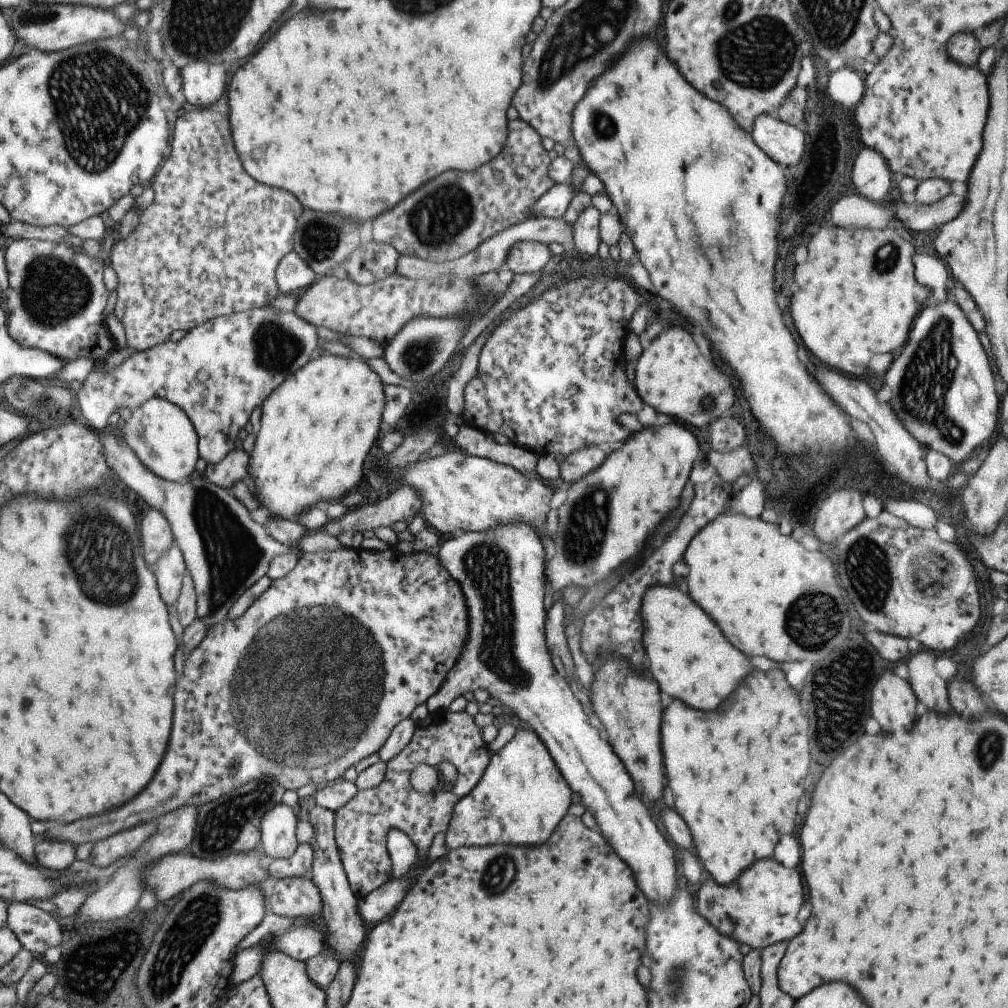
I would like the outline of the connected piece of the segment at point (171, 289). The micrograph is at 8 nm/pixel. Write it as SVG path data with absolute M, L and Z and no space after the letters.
M205 108L205 110L196 109L187 113L178 113L173 124L171 142L167 146L165 157L149 182L154 192L152 201L138 216L139 222L133 230L125 238L117 240L109 254L110 267L117 277L117 285L114 290L116 300L112 313L121 322L125 340L129 343L130 349L135 349L136 352L144 351L167 340L173 330L183 330L187 333L188 330L219 315L232 315L253 308L265 307L267 302L280 294L275 282L274 272L280 258L283 258L292 250L292 234L296 229L296 218L302 211L301 204L289 192L283 192L283 190L277 190L277 188L253 180L243 170L239 159L230 137L228 118L223 112L215 112L215 110Z

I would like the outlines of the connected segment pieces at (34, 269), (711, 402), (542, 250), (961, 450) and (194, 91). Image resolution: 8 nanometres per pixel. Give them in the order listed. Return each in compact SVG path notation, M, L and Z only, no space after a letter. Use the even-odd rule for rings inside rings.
M10 239L5 246L7 288L4 292L6 330L22 347L41 349L62 361L83 357L88 362L105 360L111 352L113 338L107 334L103 321L103 307L109 293L101 280L103 261L89 257L73 248L67 241L56 243L39 239Z
M671 326L640 352L633 370L635 390L661 414L675 414L691 426L705 426L707 416L721 416L733 404L731 380L699 354L693 338L679 326Z
M519 241L507 249L504 265L513 273L545 272L551 260L545 243Z
M947 294L937 305L923 304L917 311L909 338L887 368L883 384L891 390L891 410L895 410L897 420L903 422L913 438L959 464L971 452L980 452L993 442L999 424L1000 400L977 331ZM911 394L923 394L923 398L911 398Z
M197 61L180 70L182 102L193 106L213 104L225 90L225 70L221 64Z

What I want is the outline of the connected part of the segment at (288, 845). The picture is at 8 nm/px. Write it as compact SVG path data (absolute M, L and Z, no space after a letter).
M277 803L260 816L258 847L272 859L289 858L298 845L291 808Z

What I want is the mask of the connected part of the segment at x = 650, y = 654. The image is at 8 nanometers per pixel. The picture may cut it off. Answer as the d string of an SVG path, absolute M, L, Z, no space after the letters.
M651 586L641 600L643 650L647 668L659 688L699 710L713 710L751 668L749 660L735 650L693 600L673 586Z

